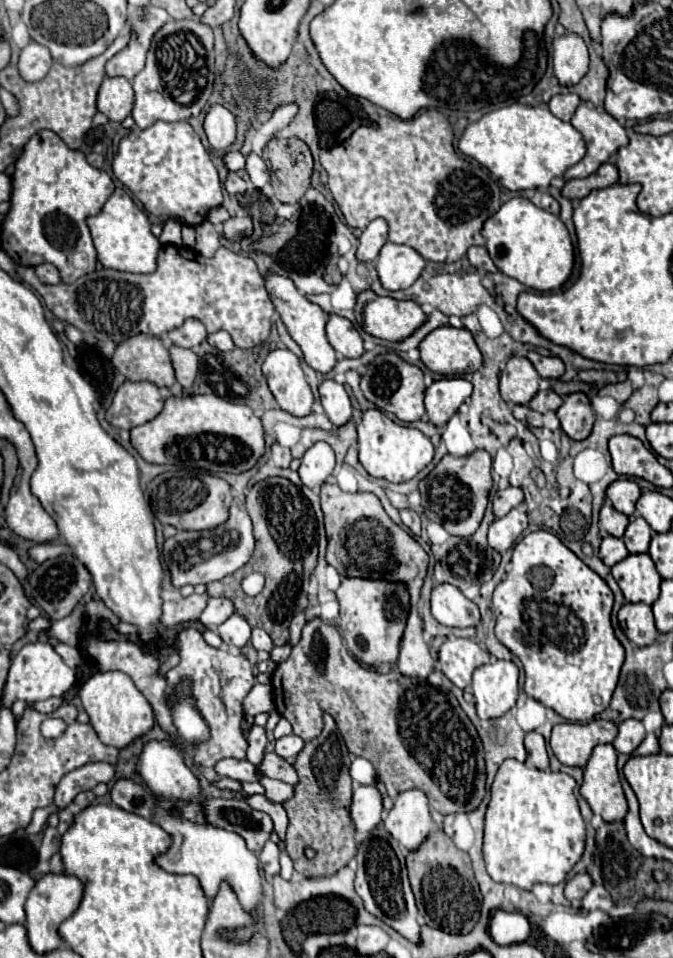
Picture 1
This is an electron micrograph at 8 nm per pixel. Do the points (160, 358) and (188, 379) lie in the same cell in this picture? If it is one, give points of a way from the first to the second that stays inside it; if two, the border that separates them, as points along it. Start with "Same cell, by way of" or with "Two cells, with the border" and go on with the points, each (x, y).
Two cells, with the border (168, 345), (172, 365), (175, 371), (176, 385)

